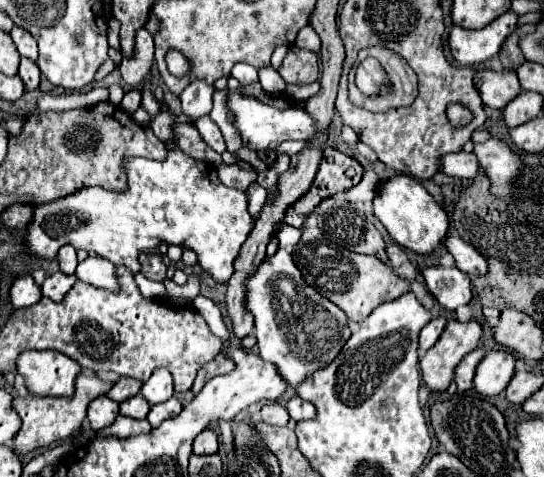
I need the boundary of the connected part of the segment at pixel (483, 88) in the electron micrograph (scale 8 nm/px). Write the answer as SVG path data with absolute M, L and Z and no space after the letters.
M479 70L475 76L475 86L483 104L497 110L503 110L519 94L521 88L517 74L509 70Z

